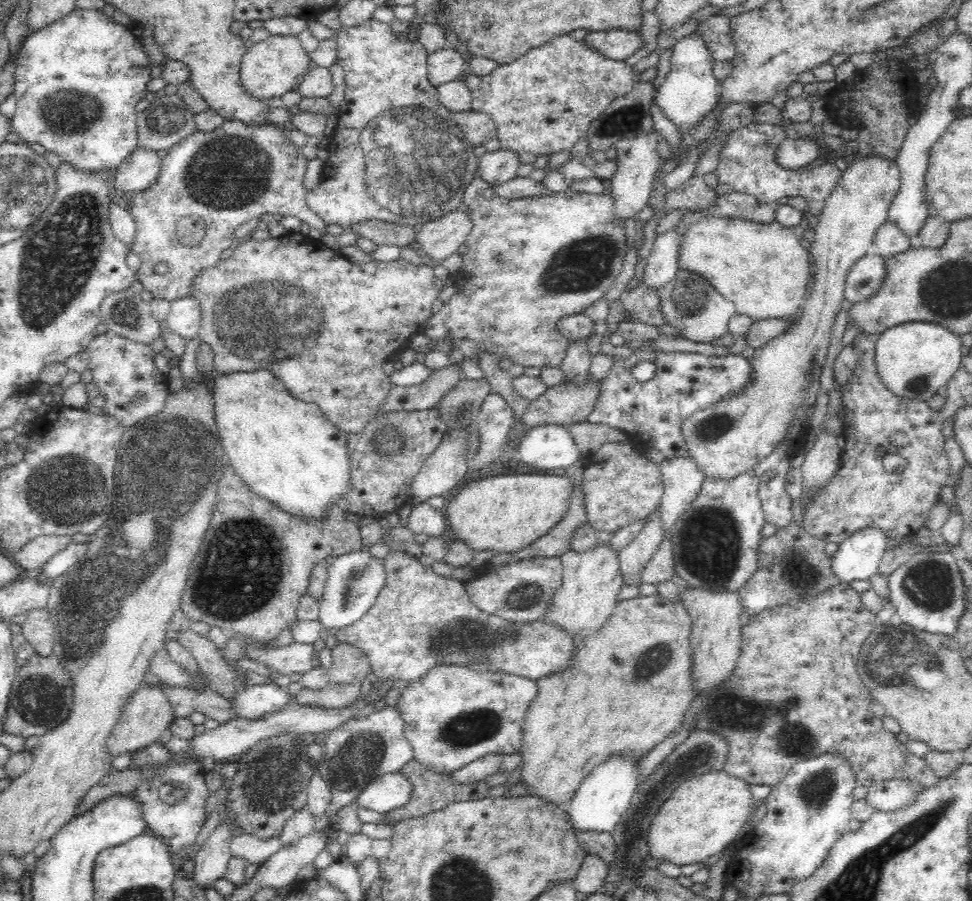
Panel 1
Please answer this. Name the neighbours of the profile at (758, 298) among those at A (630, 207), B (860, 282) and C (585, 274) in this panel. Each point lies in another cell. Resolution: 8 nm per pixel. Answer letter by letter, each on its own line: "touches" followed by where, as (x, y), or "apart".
A: apart
B: apart
C: apart

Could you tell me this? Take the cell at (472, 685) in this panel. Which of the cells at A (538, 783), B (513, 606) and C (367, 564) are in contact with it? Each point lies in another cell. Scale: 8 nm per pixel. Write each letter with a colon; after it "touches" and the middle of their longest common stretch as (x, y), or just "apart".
A: touches (525, 715)
B: apart
C: apart

